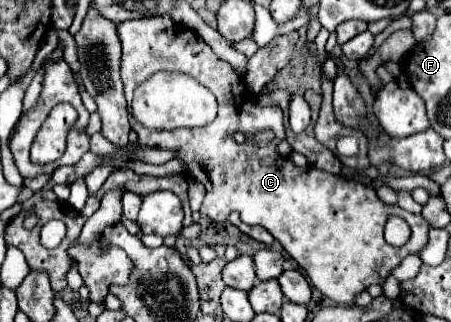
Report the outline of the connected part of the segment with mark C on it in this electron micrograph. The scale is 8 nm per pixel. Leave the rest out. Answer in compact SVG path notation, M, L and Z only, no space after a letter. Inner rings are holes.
M153 16L141 20L125 20L119 24L123 44L121 80L125 84L128 105L137 84L145 82L157 70L179 70L207 86L219 102L219 114L209 126L179 128L171 132L147 130L129 118L131 128L139 136L139 144L147 148L175 150L177 160L185 162L183 176L205 186L201 214L213 222L225 222L237 210L245 224L263 226L287 250L287 254L307 272L313 286L339 304L355 304L355 294L371 284L383 284L391 270L409 254L417 254L429 240L429 222L419 214L409 214L399 206L385 206L373 188L345 180L319 168L297 168L289 158L277 152L277 144L285 138L283 112L279 106L259 106L257 98L245 88L243 78L229 62L215 56L209 44L195 32L179 26L171 16ZM271 128L275 140L263 148L253 144L237 144L231 136L241 130L255 134ZM389 216L399 216L411 226L411 238L403 246L391 246L383 238Z

